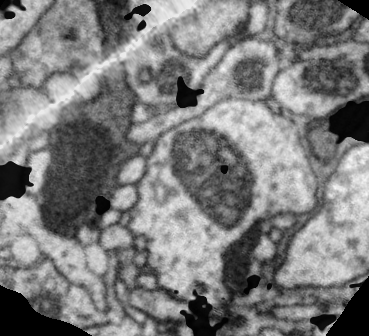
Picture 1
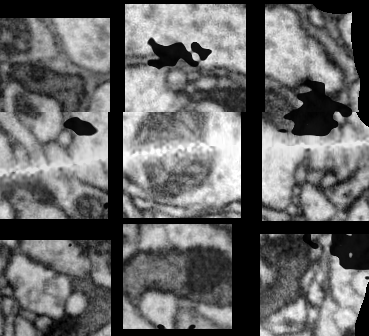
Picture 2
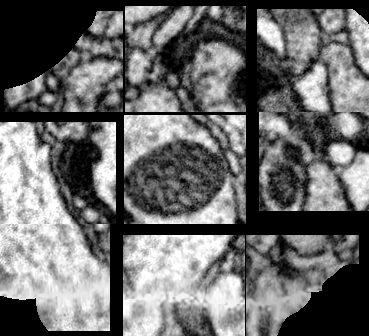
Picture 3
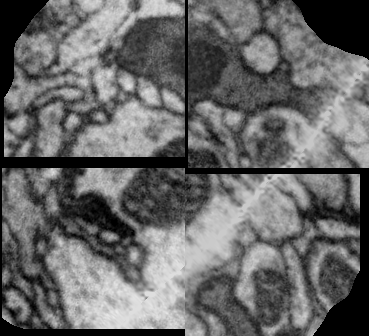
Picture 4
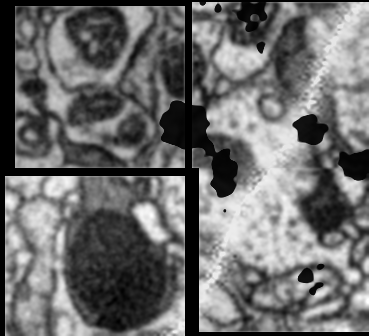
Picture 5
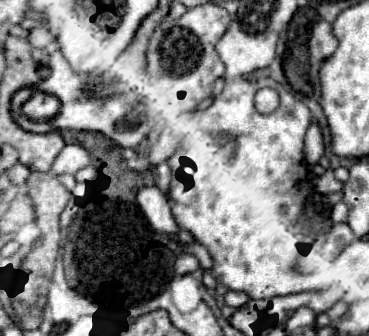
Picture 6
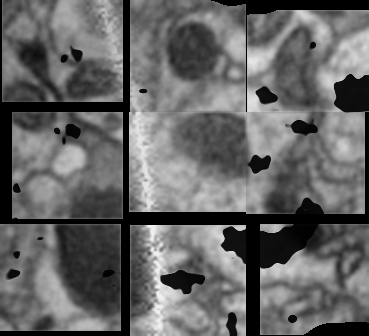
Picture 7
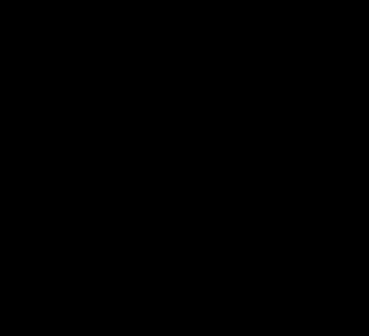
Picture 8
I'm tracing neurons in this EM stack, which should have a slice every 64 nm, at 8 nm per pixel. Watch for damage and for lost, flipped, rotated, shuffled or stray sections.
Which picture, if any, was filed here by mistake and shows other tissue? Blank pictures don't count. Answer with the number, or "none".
none

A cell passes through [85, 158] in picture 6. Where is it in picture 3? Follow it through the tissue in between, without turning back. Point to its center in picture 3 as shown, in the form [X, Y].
[310, 91]

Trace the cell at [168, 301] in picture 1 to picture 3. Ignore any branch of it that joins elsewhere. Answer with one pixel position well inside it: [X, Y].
[82, 84]

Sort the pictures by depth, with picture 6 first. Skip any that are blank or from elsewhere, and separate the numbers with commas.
6, 5, 7, 1, 4, 2, 3

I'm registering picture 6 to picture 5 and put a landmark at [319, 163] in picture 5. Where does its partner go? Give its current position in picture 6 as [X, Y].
[302, 174]

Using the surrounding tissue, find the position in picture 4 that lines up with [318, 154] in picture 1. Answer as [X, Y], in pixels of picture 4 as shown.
[195, 293]

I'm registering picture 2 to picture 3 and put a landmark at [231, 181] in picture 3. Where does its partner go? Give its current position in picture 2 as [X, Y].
[142, 195]

